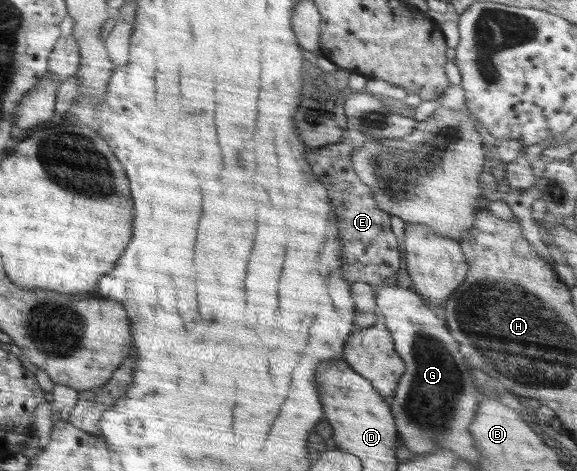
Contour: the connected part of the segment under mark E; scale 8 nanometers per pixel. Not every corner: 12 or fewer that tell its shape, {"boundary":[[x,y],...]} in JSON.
{"boundary":[[346,140],[307,153],[339,220],[341,276],[382,286],[401,268],[390,214]]}

